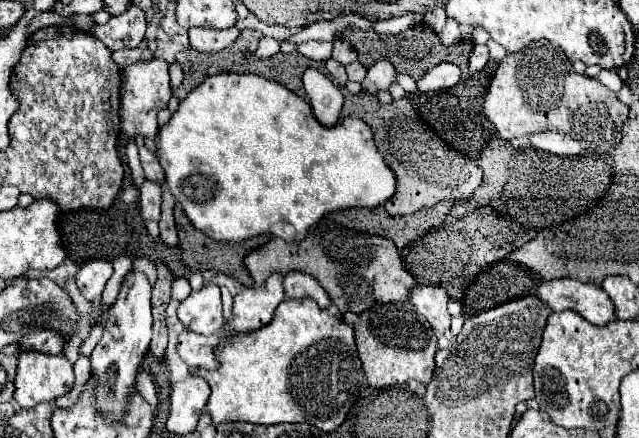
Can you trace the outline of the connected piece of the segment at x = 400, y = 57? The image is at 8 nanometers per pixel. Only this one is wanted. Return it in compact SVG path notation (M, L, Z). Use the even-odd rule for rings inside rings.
M425 23L415 25L415 27L411 27L411 29L399 33L397 37L395 37L395 35L385 35L385 59L389 59L389 61L395 65L395 69L397 69L399 73L407 73L407 75L417 77L417 79L423 77L429 69L433 69L433 67L435 67L435 61L445 60L460 66L462 71L461 81L470 79L471 71L469 71L468 59L472 51L472 43L460 43L458 47L460 47L460 59L458 49L453 47L453 51L450 49L449 53L449 49L439 43L439 39L437 39L437 35L433 33L433 29L427 27ZM395 45L397 45L397 55L395 55Z

